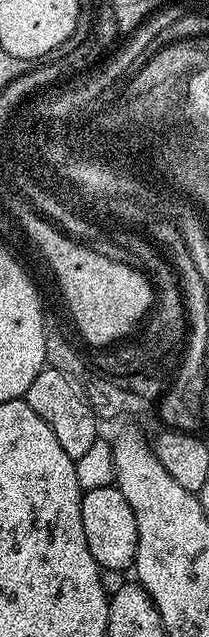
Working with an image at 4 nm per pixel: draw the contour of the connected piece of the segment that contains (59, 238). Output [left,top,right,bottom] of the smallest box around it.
[23,215,153,347]

